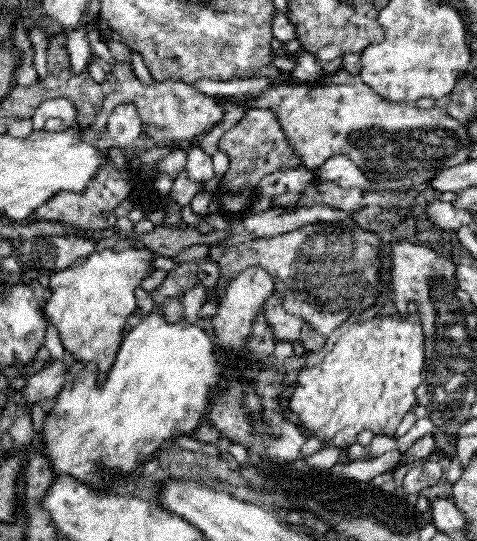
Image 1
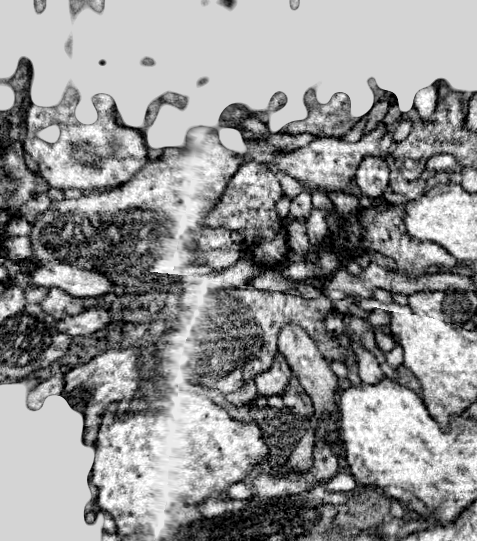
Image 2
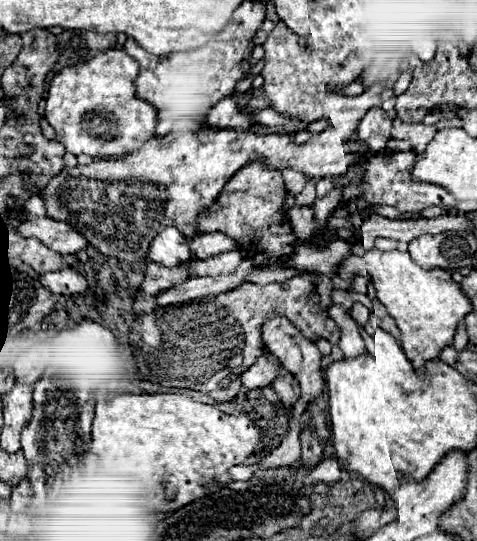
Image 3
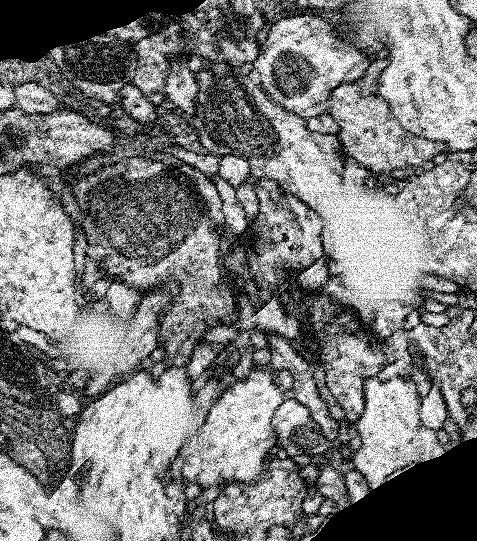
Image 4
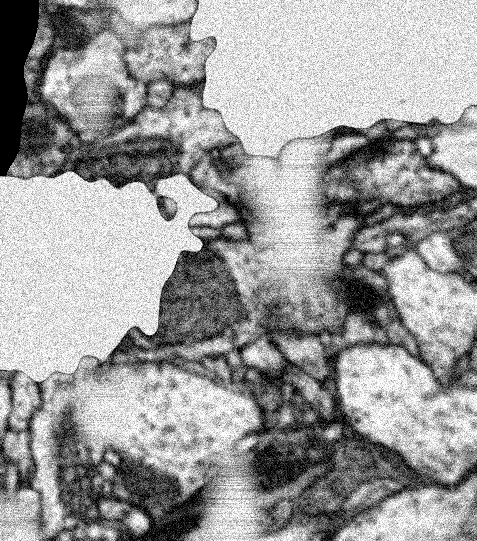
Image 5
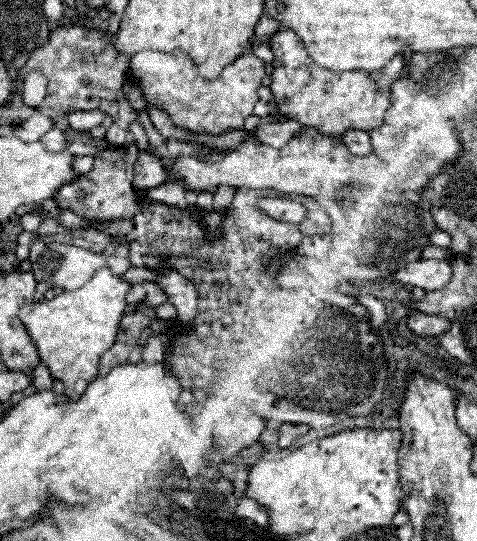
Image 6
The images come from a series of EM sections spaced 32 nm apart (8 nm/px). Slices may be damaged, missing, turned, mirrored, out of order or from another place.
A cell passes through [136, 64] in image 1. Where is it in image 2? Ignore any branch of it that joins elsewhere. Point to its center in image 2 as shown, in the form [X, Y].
[357, 133]

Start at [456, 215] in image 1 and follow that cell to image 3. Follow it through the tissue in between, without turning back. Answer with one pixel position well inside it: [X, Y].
[71, 282]

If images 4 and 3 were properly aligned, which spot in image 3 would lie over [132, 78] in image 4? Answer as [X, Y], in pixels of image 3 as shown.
[37, 273]

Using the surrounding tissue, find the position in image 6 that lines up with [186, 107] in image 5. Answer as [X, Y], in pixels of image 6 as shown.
[329, 153]

